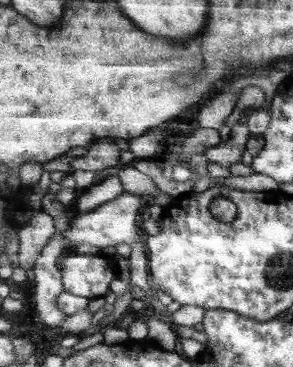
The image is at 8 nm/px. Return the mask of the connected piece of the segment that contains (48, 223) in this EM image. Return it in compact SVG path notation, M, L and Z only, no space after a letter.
M37 211L33 213L26 226L20 231L21 249L18 256L20 267L26 272L35 268L35 262L51 237L57 233L55 217L49 212Z

